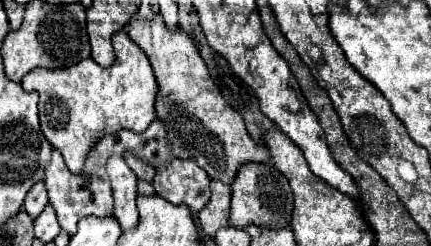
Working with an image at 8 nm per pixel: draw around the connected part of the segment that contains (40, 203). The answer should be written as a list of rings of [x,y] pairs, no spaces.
[[[40,181],[40,183],[32,185],[30,193],[26,195],[24,211],[26,211],[30,217],[38,217],[46,205],[48,205],[48,195],[46,195],[46,187],[44,187],[44,183]]]

